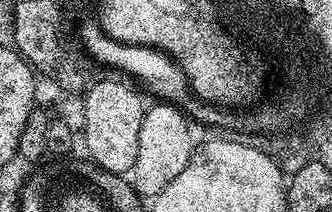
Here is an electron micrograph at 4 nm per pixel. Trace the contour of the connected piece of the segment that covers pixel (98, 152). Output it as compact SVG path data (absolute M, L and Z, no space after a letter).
M129 81L126 82L98 82L85 91L85 123L80 131L81 137L86 137L89 161L100 168L108 168L108 172L123 176L129 175L132 164L136 164L136 151L140 144L140 120L146 114L143 95Z

